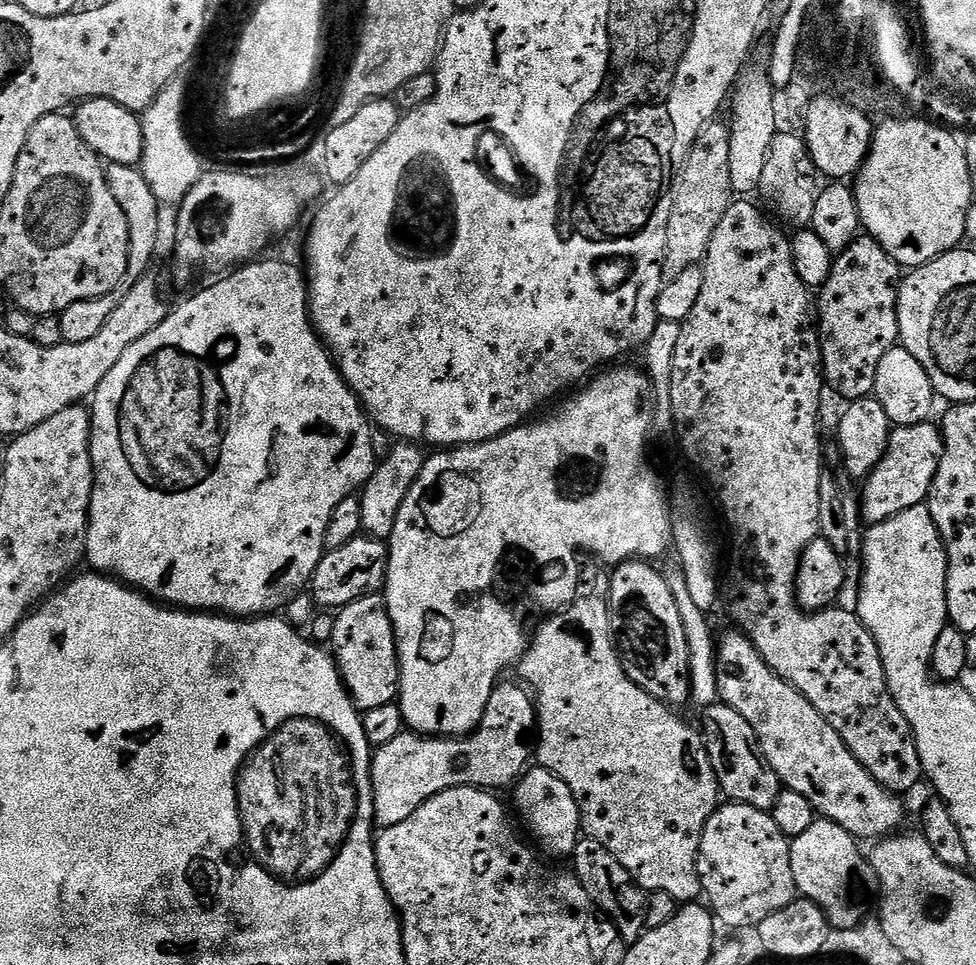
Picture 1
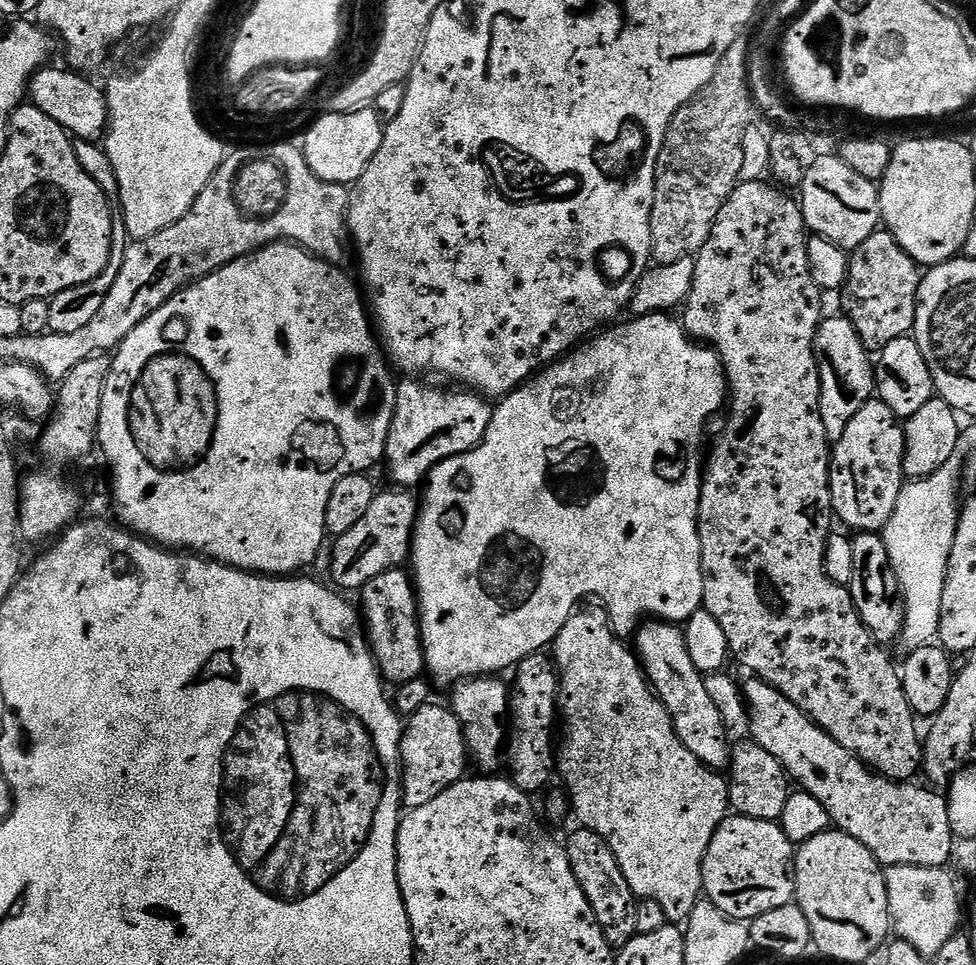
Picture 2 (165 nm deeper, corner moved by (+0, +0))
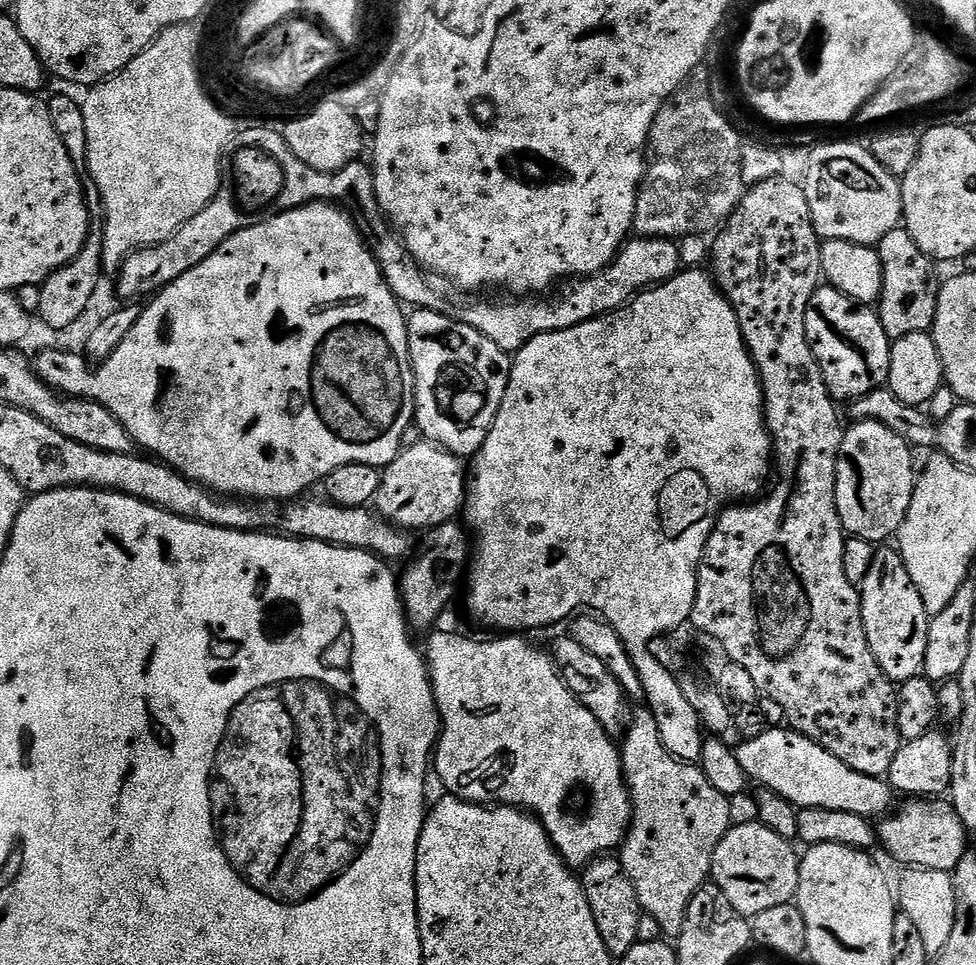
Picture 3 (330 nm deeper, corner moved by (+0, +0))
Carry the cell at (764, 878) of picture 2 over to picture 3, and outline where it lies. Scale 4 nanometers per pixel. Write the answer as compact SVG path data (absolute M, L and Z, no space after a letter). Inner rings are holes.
M759 822L739 824L729 828L722 842L718 842L718 850L714 850L711 883L716 883L716 888L724 895L725 902L733 908L729 909L740 918L751 918L762 914L762 910L772 909L773 906L793 903L800 877L800 856L792 849L793 841L774 834L774 830Z

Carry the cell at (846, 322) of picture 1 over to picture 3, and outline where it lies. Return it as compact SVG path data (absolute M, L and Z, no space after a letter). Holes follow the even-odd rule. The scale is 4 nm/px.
M903 226L890 230L890 234L875 245L875 249L882 262L882 290L878 301L882 329L892 342L906 338L906 334L931 333L938 308L937 261L930 259L919 248L918 242L910 238Z

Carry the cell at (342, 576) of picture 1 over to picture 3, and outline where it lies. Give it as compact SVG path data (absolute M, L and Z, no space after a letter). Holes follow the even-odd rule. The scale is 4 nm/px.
M409 443L396 455L394 462L386 465L374 501L375 511L382 519L405 530L431 530L455 521L466 504L465 461L439 444L419 443Z

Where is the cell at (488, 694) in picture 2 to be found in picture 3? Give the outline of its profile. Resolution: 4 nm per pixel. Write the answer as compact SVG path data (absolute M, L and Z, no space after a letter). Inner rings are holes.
M435 632L431 633L433 636L428 640L426 663L428 675L432 678L432 693L436 699L436 710L440 714L442 725L438 747L434 752L434 772L435 775L436 772L440 775L440 780L444 783L443 791L460 800L469 800L472 804L511 806L535 814L548 831L548 837L552 839L552 845L556 847L564 863L576 870L583 869L598 856L619 849L632 822L632 797L628 795L628 786L624 779L621 749L617 741L609 736L608 731L598 722L598 718L594 718L591 707L568 689L568 683L564 681L551 655L545 649L543 652L542 649L527 644L524 641L527 639L520 634L504 634L496 638L500 640L480 641L471 640L468 636L459 636L456 632Z

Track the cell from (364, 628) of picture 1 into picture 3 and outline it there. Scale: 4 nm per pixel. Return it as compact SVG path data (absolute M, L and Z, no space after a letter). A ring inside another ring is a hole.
M449 522L431 529L427 533L428 536L424 540L424 553L413 555L411 559L407 561L404 576L399 577L398 583L400 585L400 599L404 601L404 615L408 618L408 623L413 629L416 628L428 628L431 629L436 619L443 614L448 608L448 603L452 600L452 595L456 592L456 583L461 583L462 577L466 572L466 565L473 559L474 556L474 544L470 537L470 532L463 523Z

